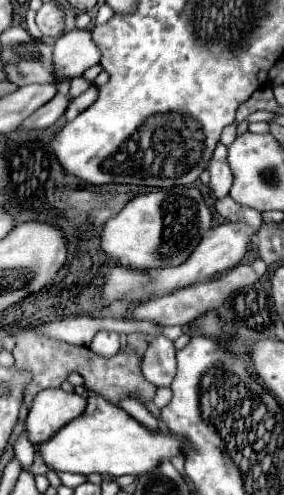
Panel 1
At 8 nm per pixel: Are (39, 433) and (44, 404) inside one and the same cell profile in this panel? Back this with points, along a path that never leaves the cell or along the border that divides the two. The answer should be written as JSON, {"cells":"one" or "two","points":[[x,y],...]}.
{"cells":"one","points":[[39,419]]}

